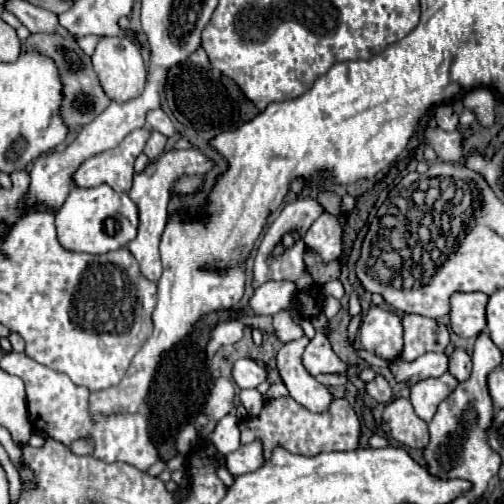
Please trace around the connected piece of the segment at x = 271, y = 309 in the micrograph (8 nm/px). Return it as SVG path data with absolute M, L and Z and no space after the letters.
M267 281L263 285L259 285L251 299L249 299L249 307L255 315L275 315L281 309L289 307L293 301L293 295L297 293L295 283L289 281Z

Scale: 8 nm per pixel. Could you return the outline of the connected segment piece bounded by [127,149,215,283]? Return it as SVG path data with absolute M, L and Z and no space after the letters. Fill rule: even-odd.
M181 149L181 151L169 151L163 153L157 161L151 161L145 171L141 171L139 175L133 177L133 187L129 191L129 197L135 201L137 209L139 209L139 231L137 237L127 245L127 249L133 253L133 257L137 259L141 273L145 279L151 281L159 281L161 275L161 259L159 259L159 241L167 223L167 205L171 199L171 185L179 175L191 175L191 173L207 173L215 167L215 163L203 153L203 151L195 151L195 149Z

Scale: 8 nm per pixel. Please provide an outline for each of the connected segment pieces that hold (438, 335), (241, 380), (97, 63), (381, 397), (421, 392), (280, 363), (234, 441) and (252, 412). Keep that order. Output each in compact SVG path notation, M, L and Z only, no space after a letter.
M405 315L405 347L403 359L415 361L419 355L425 353L443 353L449 345L449 331L447 327L439 325L435 319L427 319L421 315Z
M239 359L233 363L233 379L241 389L253 389L259 383L267 381L267 369L253 359Z
M125 35L119 37L103 37L93 53L93 67L99 75L99 81L113 101L131 101L143 93L145 87L145 61L141 57L139 47Z
M375 377L371 383L367 383L367 393L377 401L377 403L389 403L393 393L389 383L383 377Z
M443 373L435 379L425 379L413 385L411 389L411 403L415 413L423 421L431 421L439 403L451 395L451 391L457 387L457 379L451 373Z
M304 335L297 341L291 341L283 345L277 353L277 369L283 377L283 383L287 385L291 397L307 407L313 413L323 413L333 403L333 395L325 385L315 381L315 377L309 375L309 371L301 363L301 355L309 344L309 339Z
M233 413L223 417L215 425L215 429L211 433L211 441L215 443L215 447L219 449L221 455L229 455L231 451L236 451L241 446L239 419Z
M254 389L254 391L241 391L239 397L242 399L242 404L246 408L249 416L257 417L260 414L264 401L261 393L257 389Z

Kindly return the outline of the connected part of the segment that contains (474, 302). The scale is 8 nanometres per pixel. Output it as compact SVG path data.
M455 293L451 297L451 327L463 339L475 339L485 327L485 293Z

